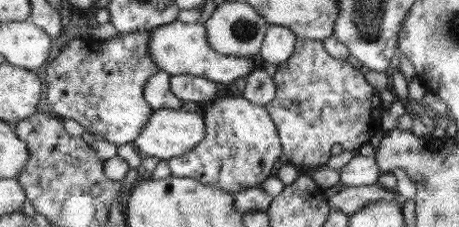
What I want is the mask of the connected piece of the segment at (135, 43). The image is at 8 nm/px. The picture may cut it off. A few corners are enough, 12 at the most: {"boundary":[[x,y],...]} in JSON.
{"boundary":[[149,32],[72,39],[45,67],[51,113],[132,145],[153,113]]}

